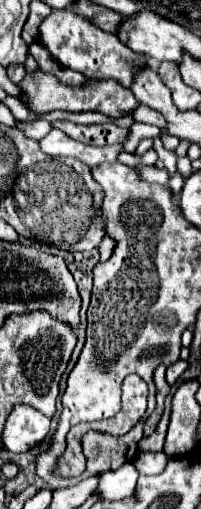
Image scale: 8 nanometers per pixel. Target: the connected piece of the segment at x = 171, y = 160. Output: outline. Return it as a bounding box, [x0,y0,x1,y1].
[153,137,177,175]

